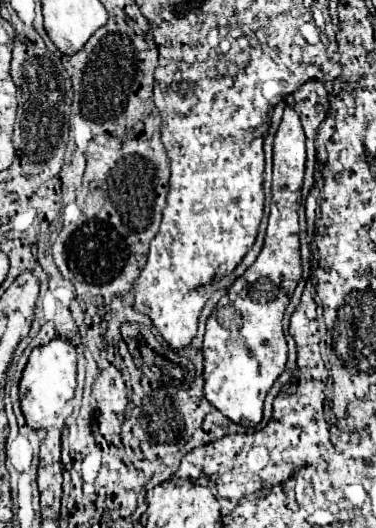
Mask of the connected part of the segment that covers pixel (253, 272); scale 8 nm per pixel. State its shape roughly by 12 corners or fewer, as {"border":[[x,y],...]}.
{"border":[[284,109],[258,259],[206,321],[204,397],[256,427],[286,367],[306,147]]}

